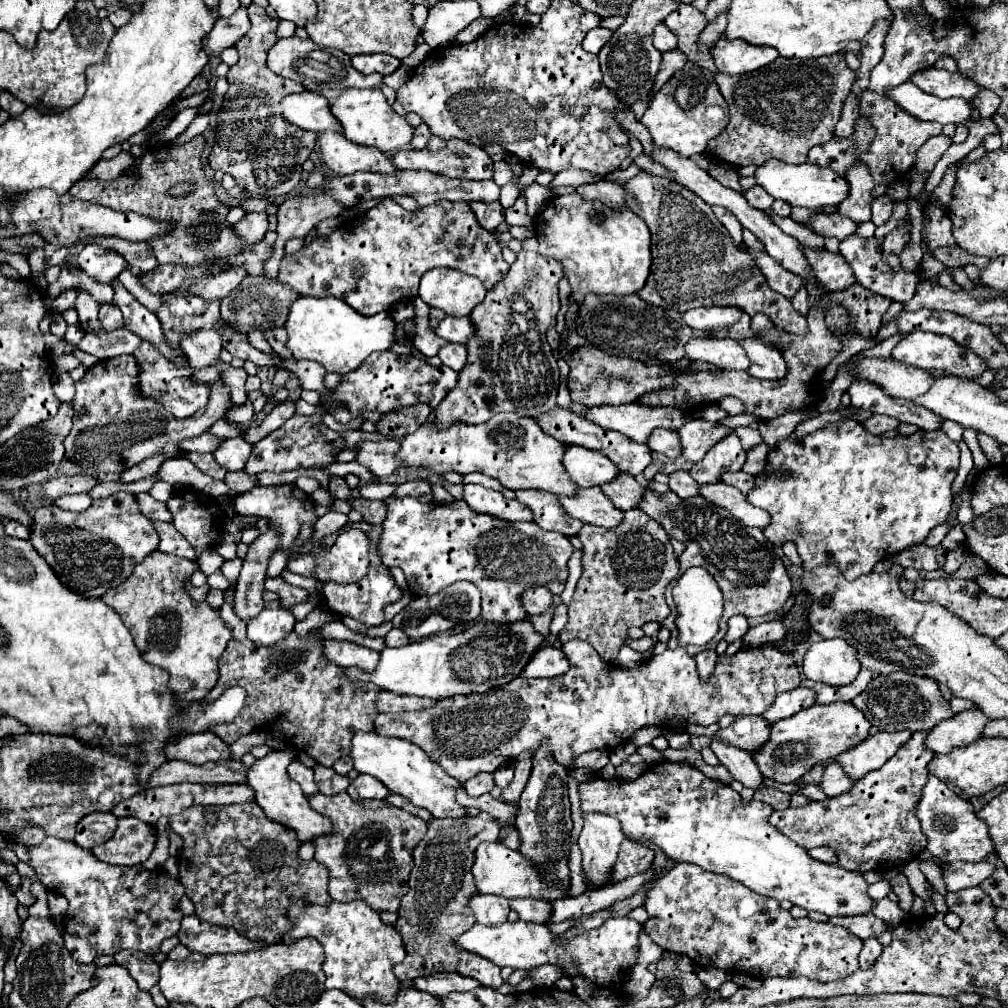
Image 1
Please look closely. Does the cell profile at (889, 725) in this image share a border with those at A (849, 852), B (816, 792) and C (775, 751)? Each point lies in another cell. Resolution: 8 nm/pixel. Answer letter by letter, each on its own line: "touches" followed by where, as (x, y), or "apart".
A: touches (921, 729)
B: apart
C: touches (863, 715)

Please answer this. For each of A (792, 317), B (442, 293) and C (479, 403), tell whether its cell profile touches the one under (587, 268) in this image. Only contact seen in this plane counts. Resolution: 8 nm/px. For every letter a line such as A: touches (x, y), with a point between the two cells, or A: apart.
A: touches (650, 244)
B: apart
C: touches (541, 253)

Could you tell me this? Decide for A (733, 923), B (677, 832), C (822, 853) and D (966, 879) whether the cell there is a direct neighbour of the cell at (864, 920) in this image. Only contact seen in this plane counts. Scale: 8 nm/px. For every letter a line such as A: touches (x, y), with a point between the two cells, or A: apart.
A: touches (846, 929)
B: touches (849, 914)
C: apart
D: apart

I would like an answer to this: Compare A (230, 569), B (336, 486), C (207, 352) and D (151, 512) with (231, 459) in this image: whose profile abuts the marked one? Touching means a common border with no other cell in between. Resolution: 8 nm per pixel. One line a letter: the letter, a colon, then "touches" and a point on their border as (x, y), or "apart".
A: apart
B: apart
C: apart
D: apart

